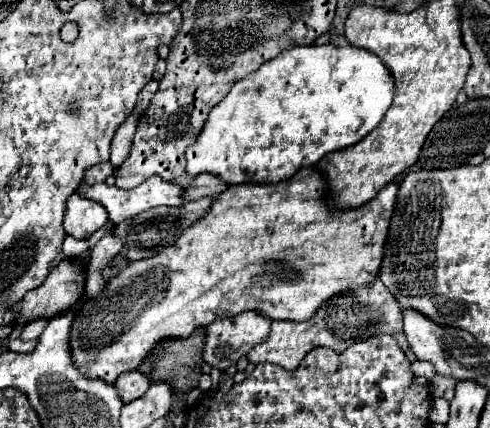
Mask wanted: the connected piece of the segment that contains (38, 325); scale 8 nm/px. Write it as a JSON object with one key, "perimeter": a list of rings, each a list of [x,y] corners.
{"perimeter":[[[37,320],[37,322],[27,324],[27,326],[23,328],[23,332],[21,332],[19,340],[37,340],[37,338],[39,338],[39,334],[43,332],[43,328],[45,328],[45,326],[47,326],[47,320]]]}

